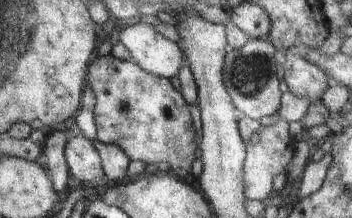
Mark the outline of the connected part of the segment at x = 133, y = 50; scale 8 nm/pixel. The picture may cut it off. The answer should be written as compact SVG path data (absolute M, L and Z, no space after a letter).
M138 20L119 30L119 42L129 50L137 66L163 78L178 76L185 56L176 42L163 38L152 25Z

